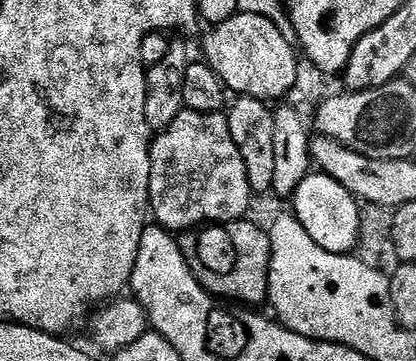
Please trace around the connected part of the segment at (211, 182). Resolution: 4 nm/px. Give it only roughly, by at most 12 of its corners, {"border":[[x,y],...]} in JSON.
{"border":[[184,108],[151,142],[149,209],[168,231],[248,216],[222,112]]}

